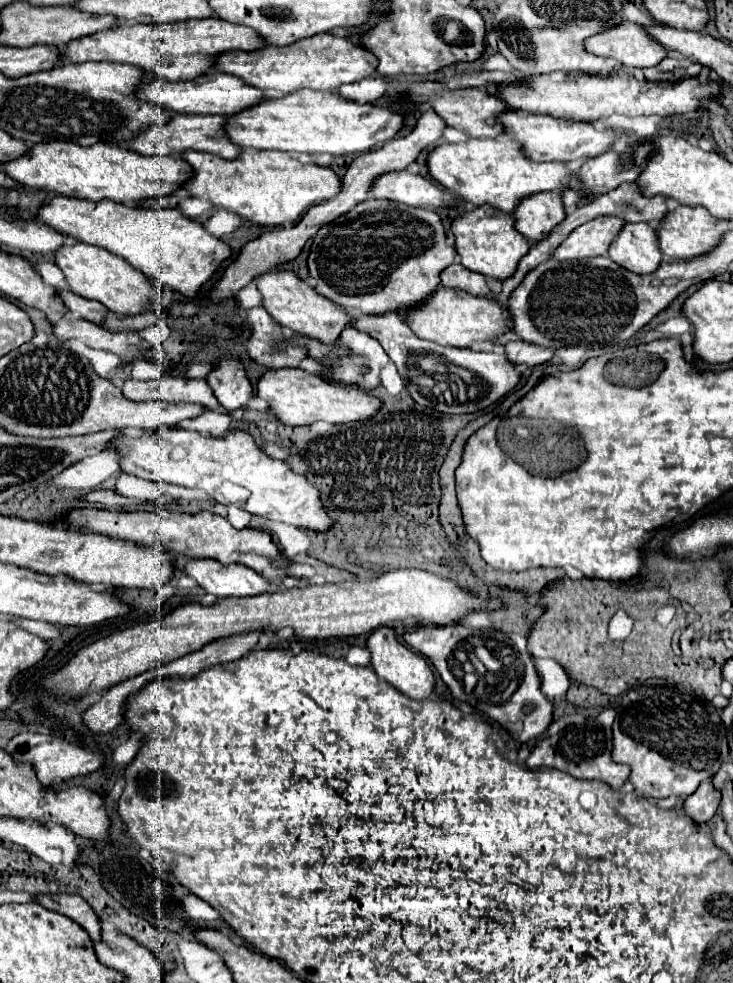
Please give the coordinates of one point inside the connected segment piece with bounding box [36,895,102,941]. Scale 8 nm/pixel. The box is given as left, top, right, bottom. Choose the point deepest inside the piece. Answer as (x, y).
(73, 906)

